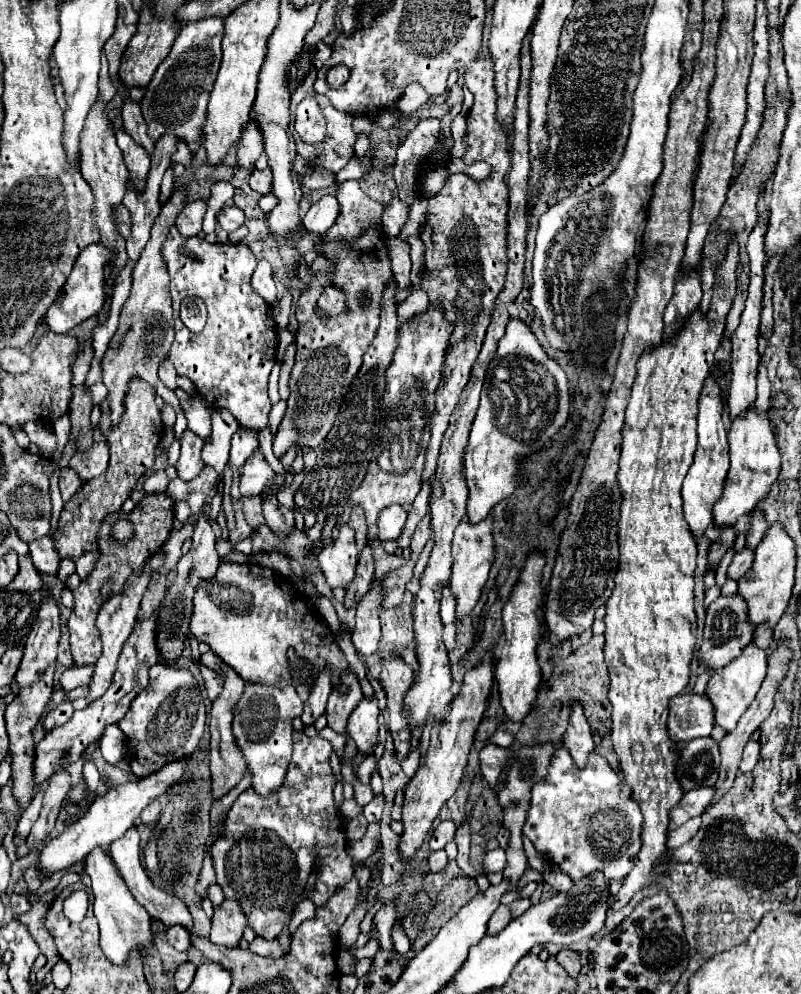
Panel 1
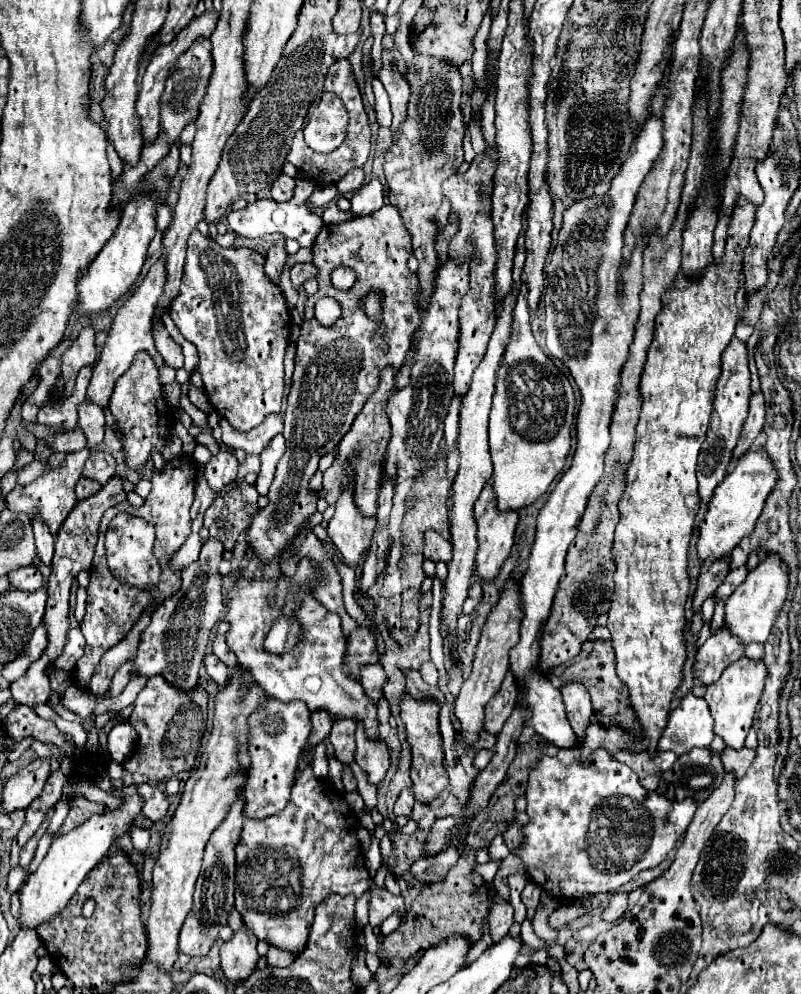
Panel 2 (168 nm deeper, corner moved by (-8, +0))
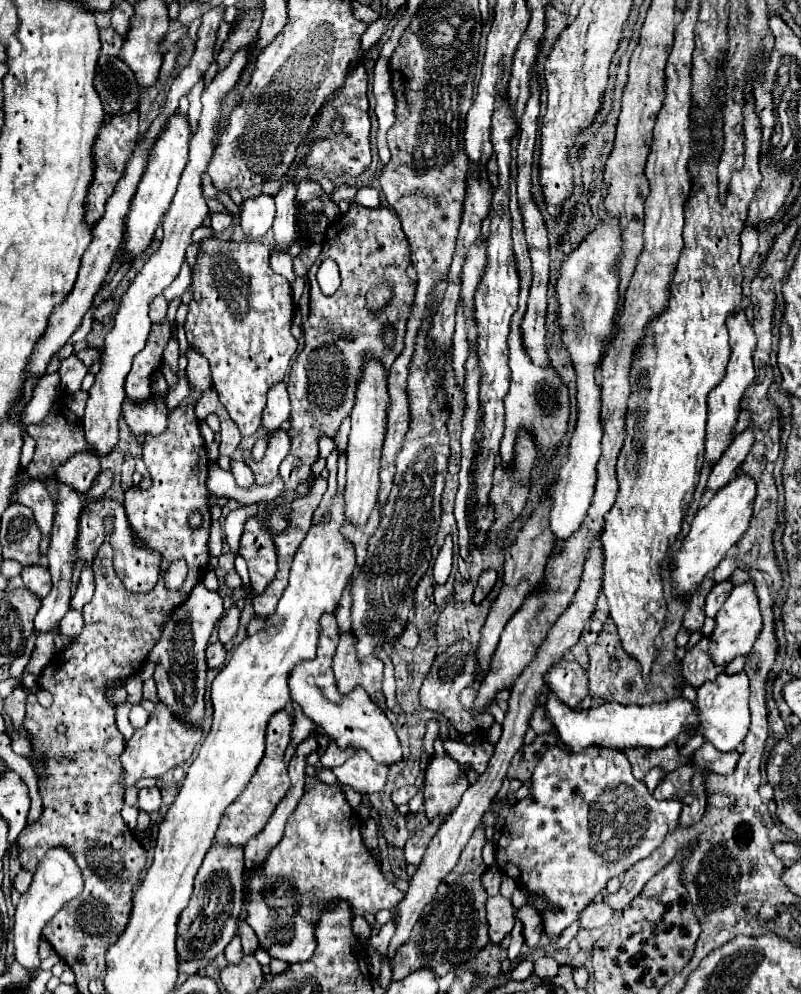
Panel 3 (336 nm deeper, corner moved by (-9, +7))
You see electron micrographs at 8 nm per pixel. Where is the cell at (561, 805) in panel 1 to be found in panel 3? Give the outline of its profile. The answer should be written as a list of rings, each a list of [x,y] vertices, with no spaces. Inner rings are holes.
[[[550,747],[542,759],[538,761],[536,769],[534,769],[534,775],[532,775],[532,789],[530,789],[530,795],[522,801],[518,801],[516,805],[510,807],[510,813],[506,817],[506,825],[504,825],[504,831],[506,831],[506,837],[508,837],[508,843],[506,843],[506,865],[504,865],[504,835],[502,839],[496,843],[496,863],[502,867],[502,871],[506,871],[508,877],[512,877],[516,881],[516,885],[520,889],[526,889],[530,893],[540,893],[548,903],[552,905],[558,905],[560,907],[560,913],[548,913],[544,915],[544,929],[546,933],[550,935],[560,935],[576,917],[578,913],[596,899],[596,895],[606,887],[606,883],[612,879],[612,877],[618,877],[622,875],[624,871],[628,871],[634,863],[638,863],[640,859],[646,859],[652,855],[652,851],[656,851],[662,841],[666,839],[666,835],[676,829],[676,821],[680,821],[680,801],[676,799],[664,799],[664,801],[656,801],[652,795],[648,795],[648,789],[644,785],[644,781],[638,781],[634,775],[632,775],[632,765],[628,761],[628,757],[622,753],[622,751],[614,751],[614,749],[598,749],[598,747],[588,747],[580,753],[566,753],[566,749],[560,749],[560,747]]]

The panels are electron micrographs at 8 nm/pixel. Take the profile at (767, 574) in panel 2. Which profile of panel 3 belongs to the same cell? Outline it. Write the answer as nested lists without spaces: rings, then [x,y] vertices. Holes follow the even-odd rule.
[[[752,581],[740,583],[732,589],[730,597],[724,601],[722,609],[716,615],[716,629],[712,633],[712,645],[710,645],[710,655],[714,663],[728,663],[738,655],[748,655],[756,637],[760,635],[762,629],[762,615],[760,615],[760,601],[756,597],[756,585]]]

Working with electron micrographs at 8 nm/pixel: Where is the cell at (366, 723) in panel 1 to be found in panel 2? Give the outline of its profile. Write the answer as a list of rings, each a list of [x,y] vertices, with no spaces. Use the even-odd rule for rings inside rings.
[[[357,728],[357,750],[355,750],[355,762],[359,768],[367,774],[367,780],[375,786],[385,778],[389,770],[389,752],[383,740],[379,744],[367,744],[367,736],[363,736],[363,728]]]

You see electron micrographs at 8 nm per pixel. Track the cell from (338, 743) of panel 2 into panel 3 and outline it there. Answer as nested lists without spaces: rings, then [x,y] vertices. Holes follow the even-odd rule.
[[[330,737],[330,743],[328,743],[328,749],[324,751],[324,757],[320,759],[324,767],[338,767],[342,765],[348,757],[352,757],[352,749],[340,749],[336,745],[336,741],[332,741]]]

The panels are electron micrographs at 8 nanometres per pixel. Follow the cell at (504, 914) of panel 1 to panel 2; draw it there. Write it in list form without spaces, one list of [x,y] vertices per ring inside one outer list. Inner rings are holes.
[[[499,902],[489,912],[489,934],[493,942],[499,942],[503,936],[507,936],[511,924],[513,924],[513,908],[509,902]]]

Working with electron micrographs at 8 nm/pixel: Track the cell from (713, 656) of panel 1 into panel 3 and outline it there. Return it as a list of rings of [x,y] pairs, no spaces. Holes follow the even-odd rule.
[[[702,637],[690,651],[686,651],[686,657],[680,663],[684,679],[696,689],[704,681],[714,681],[716,675],[726,669],[726,665],[712,665],[712,657],[708,657],[708,641],[710,637]]]

